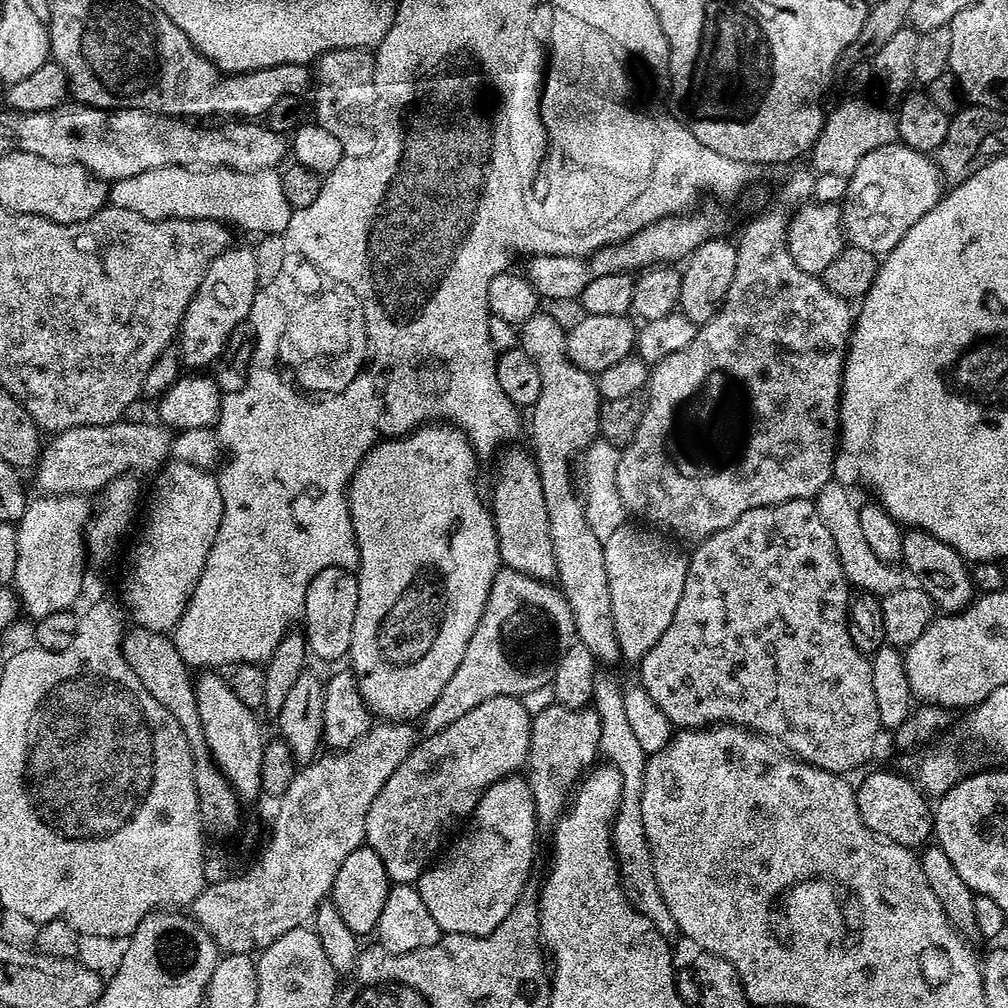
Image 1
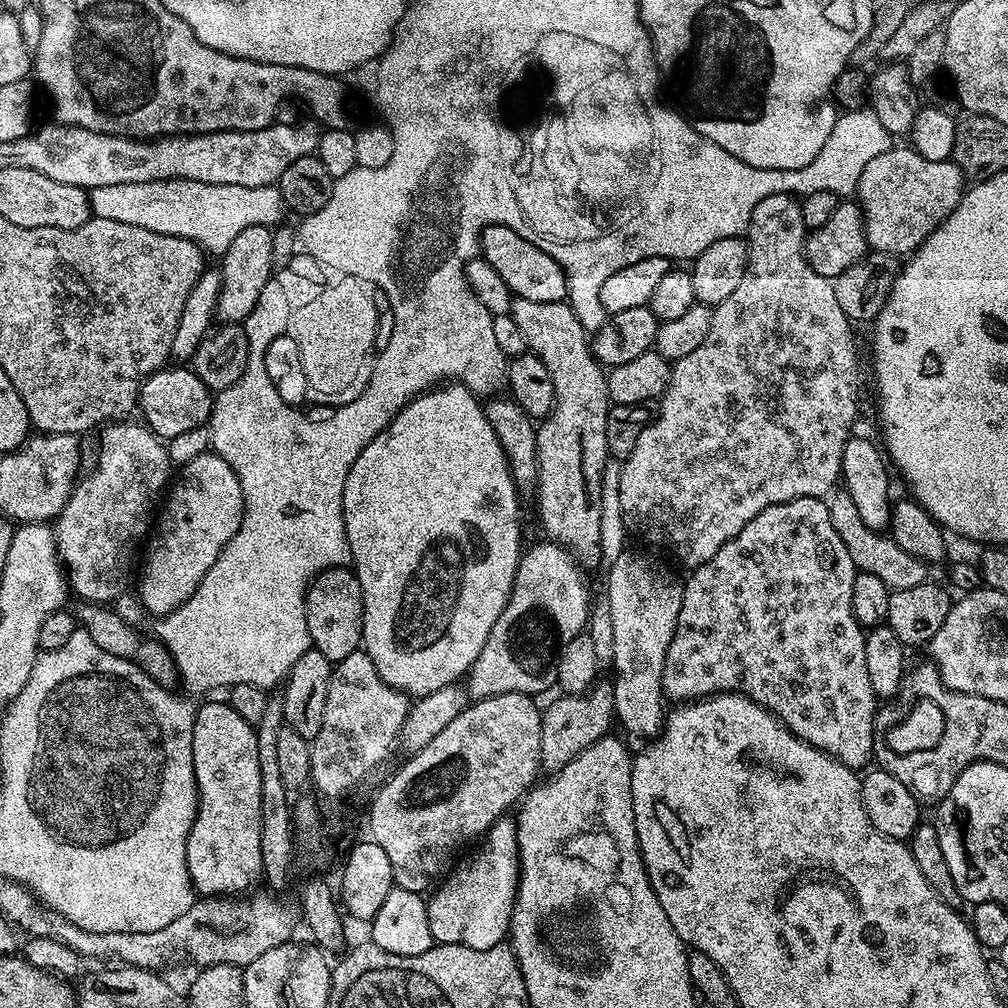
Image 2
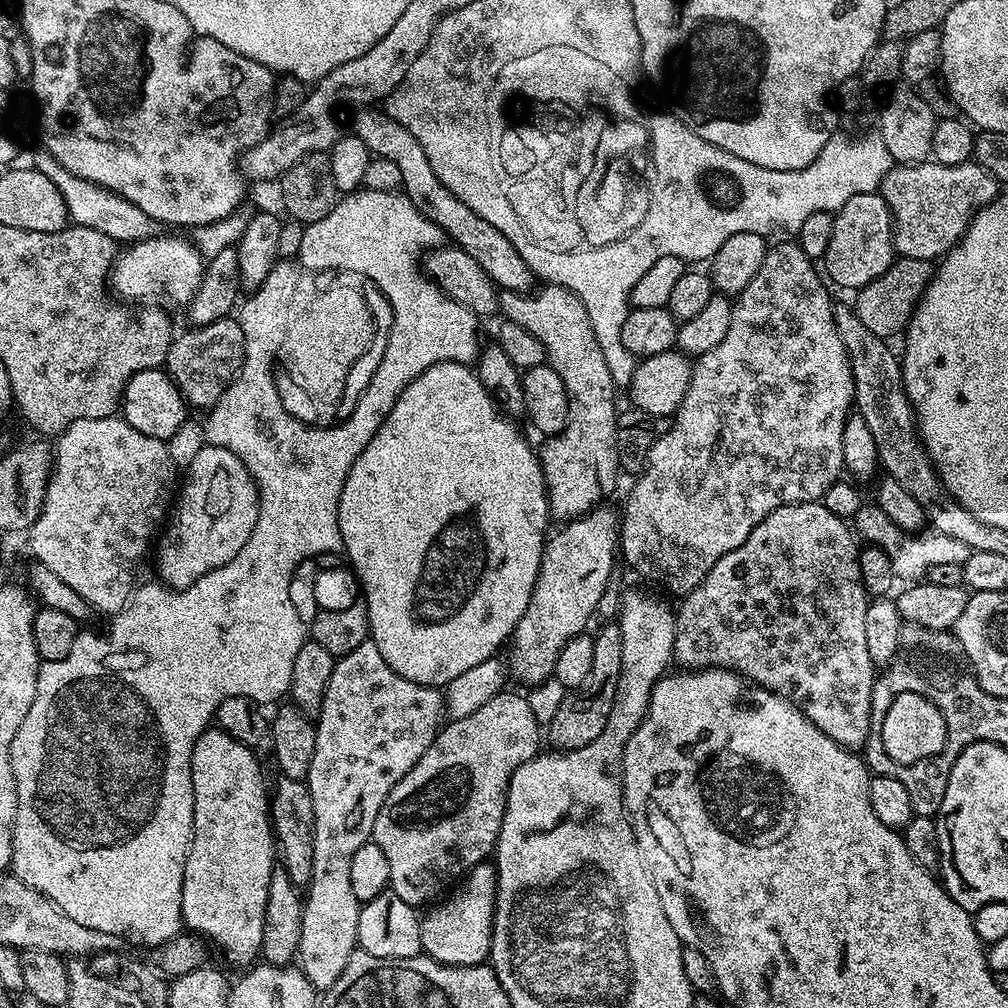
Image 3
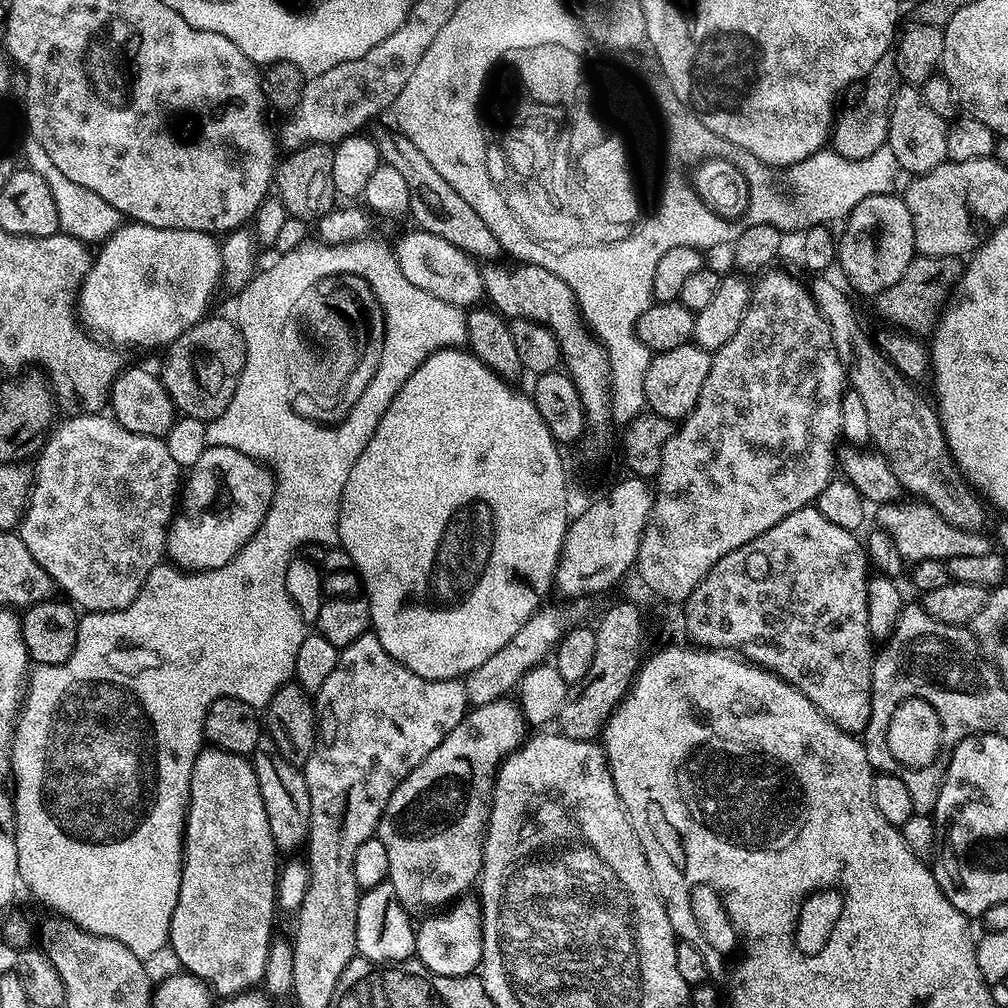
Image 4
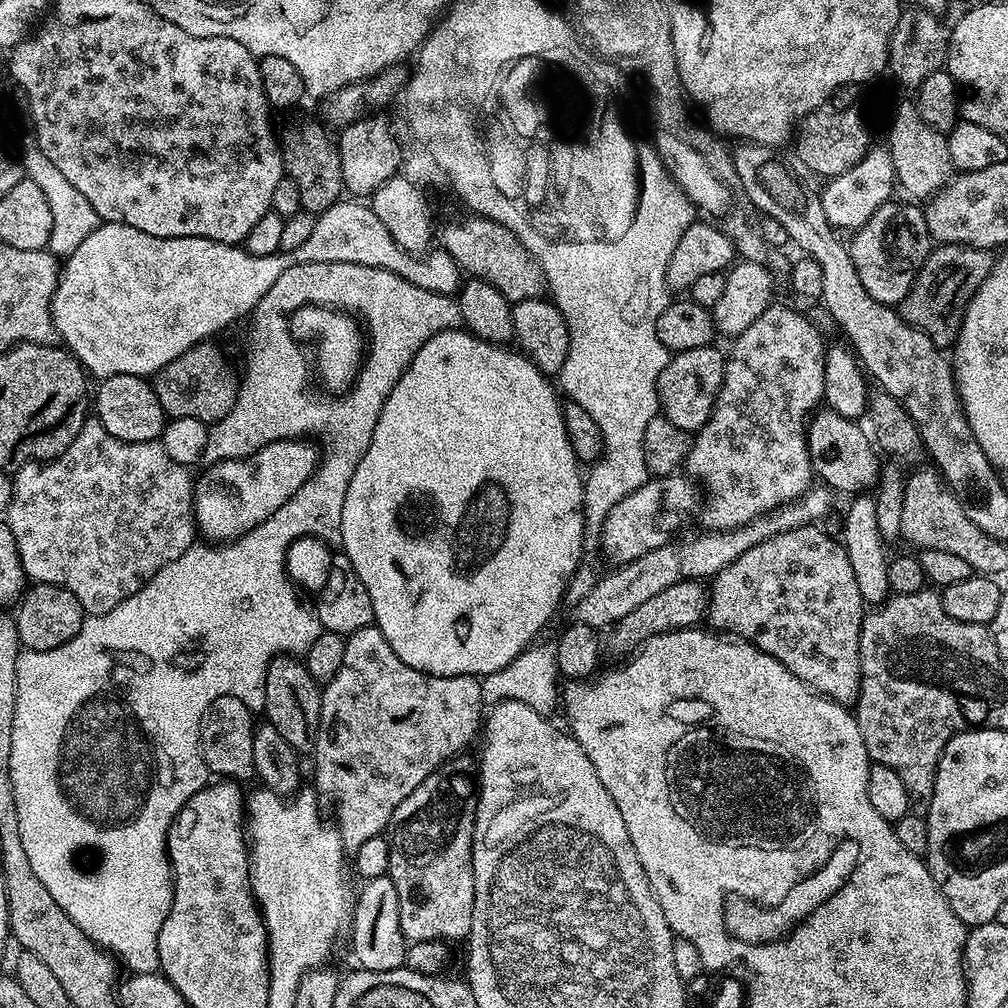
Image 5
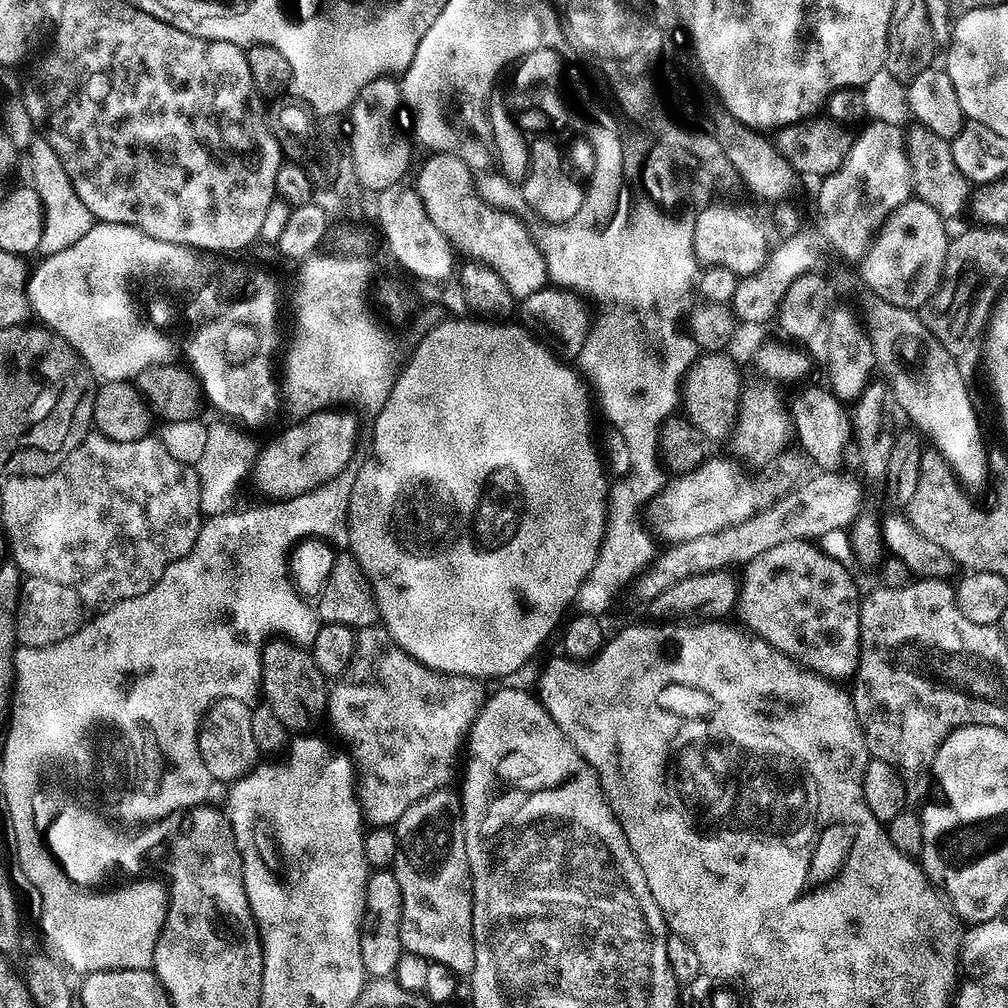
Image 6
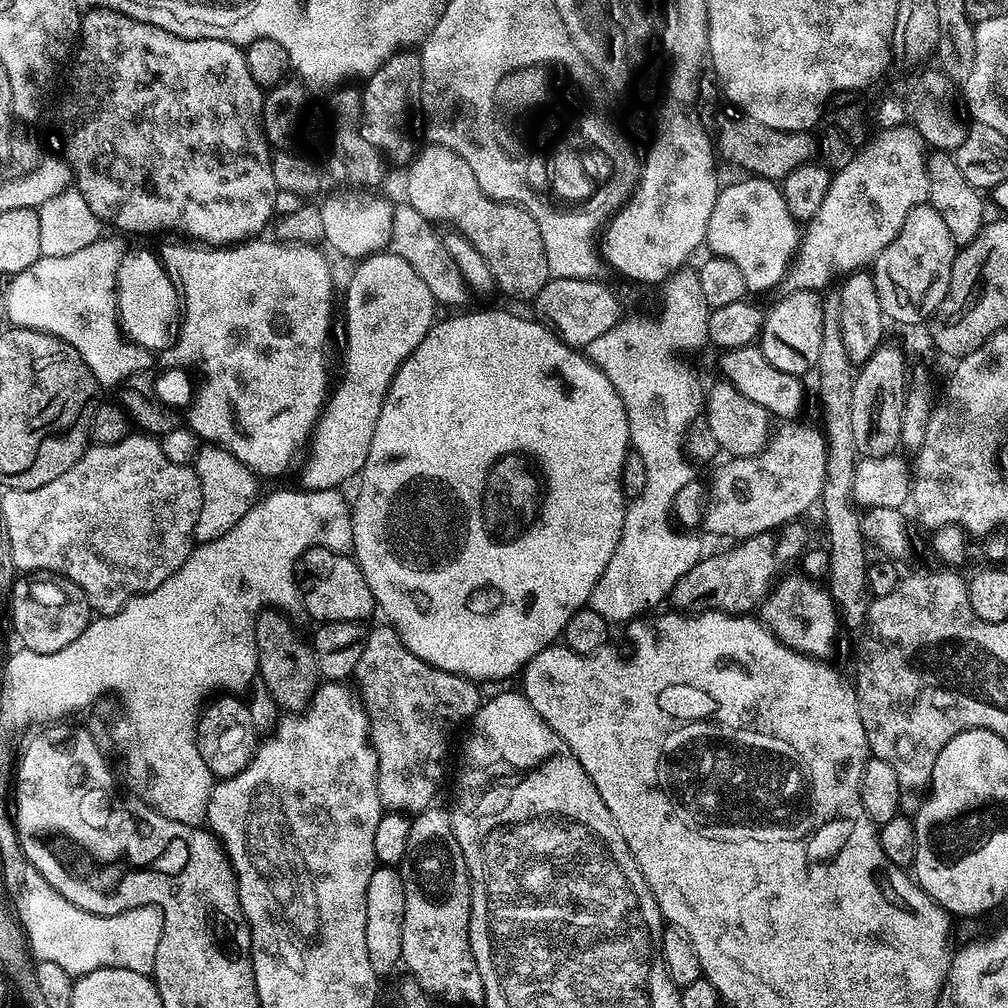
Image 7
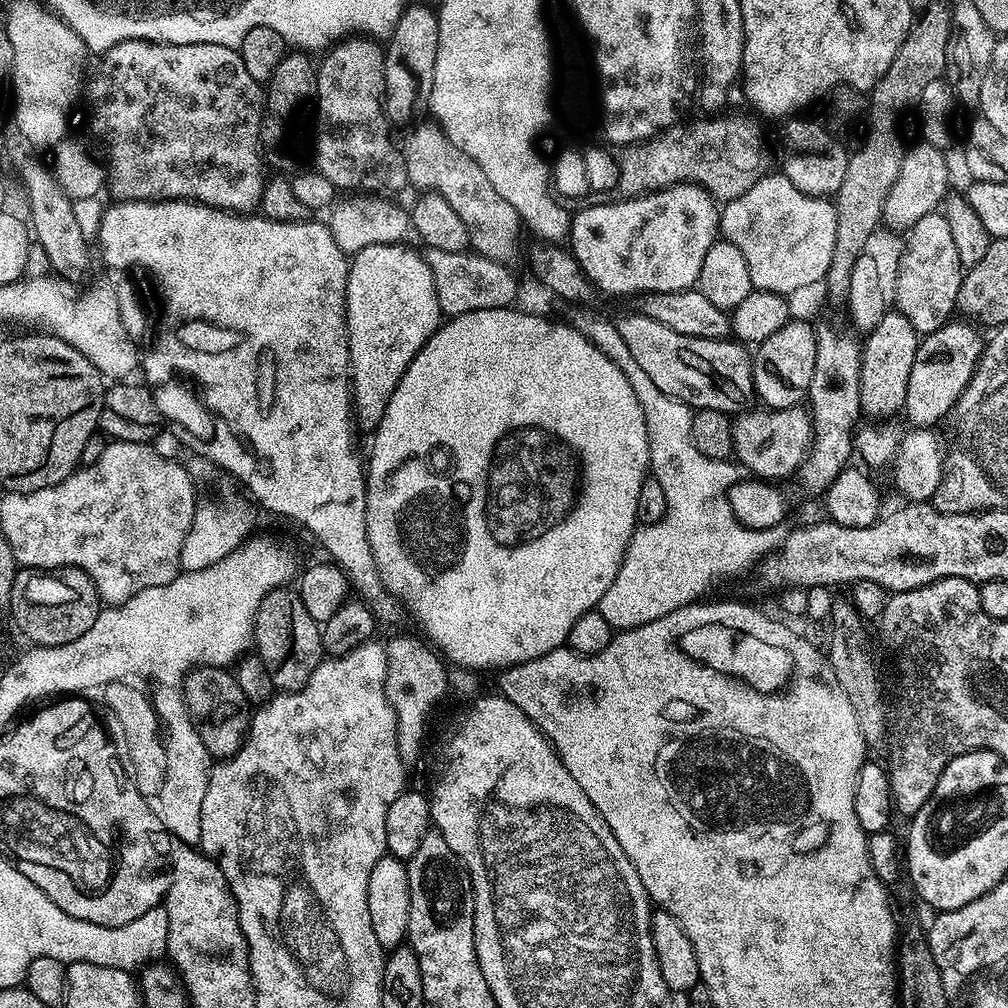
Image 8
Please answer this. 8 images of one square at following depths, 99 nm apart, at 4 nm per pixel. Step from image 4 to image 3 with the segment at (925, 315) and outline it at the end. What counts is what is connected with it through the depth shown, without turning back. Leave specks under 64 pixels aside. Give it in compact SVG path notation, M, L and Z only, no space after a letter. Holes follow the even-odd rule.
M905 256L893 259L886 274L874 278L874 282L870 282L865 288L855 293L854 311L858 314L862 326L866 326L866 330L885 338L892 338L895 332L903 333L912 318L912 311L920 301L921 294L932 280L933 271L934 264L930 260L906 258Z

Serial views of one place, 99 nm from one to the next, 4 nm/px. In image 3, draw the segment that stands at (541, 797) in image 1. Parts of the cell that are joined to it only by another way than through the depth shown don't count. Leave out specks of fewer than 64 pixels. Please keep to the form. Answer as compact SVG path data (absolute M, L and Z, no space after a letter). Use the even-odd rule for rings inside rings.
M619 623L608 624L594 636L594 659L590 666L590 674L586 674L586 682L574 690L574 694L565 695L558 706L558 712L546 725L546 740L553 749L569 752L582 746L590 746L594 738L606 730L606 722L610 718L610 710L614 702L614 694L618 690L618 678L622 674L622 642L620 641Z

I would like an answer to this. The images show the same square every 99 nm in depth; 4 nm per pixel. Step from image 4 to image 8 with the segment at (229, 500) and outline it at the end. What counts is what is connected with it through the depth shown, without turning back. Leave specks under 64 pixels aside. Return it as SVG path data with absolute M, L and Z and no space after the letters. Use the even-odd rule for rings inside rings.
M403 243L382 244L366 246L360 252L355 253L351 257L348 265L348 367L350 369L350 393L352 398L352 407L354 409L354 420L357 425L360 424L368 430L374 430L382 422L382 414L386 414L386 406L390 402L390 394L394 394L394 390L398 386L398 382L402 378L402 374L406 374L406 366L410 366L410 362L418 354L418 350L422 350L422 346L427 340L436 333L437 328L442 323L442 313L440 311L440 303L438 302L438 294L434 286L434 278L430 274L430 266L426 266L423 255L419 251L411 252L408 248L403 248Z

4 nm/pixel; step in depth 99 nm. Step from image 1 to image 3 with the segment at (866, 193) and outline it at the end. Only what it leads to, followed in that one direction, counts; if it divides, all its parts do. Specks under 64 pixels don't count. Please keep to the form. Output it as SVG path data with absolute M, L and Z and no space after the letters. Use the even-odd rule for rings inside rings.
M935 162L896 164L878 191L892 211L895 251L906 258L935 261L961 240L972 217L996 199L998 181L975 162L958 166Z

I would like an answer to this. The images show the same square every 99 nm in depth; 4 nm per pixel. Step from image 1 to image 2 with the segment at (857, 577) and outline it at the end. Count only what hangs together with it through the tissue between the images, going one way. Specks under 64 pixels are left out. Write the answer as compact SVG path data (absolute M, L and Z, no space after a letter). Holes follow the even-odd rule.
M837 491L831 497L828 509L830 518L834 522L834 530L838 530L838 538L846 542L846 550L850 550L850 558L854 558L859 571L870 572L882 578L882 582L886 582L886 586L893 592L910 590L910 586L918 586L929 579L929 565L914 554L902 550L902 546L898 546L898 542L894 542L891 535L870 530L870 526L862 522L862 517L858 514L858 506L854 506L854 498L850 498L848 492Z

